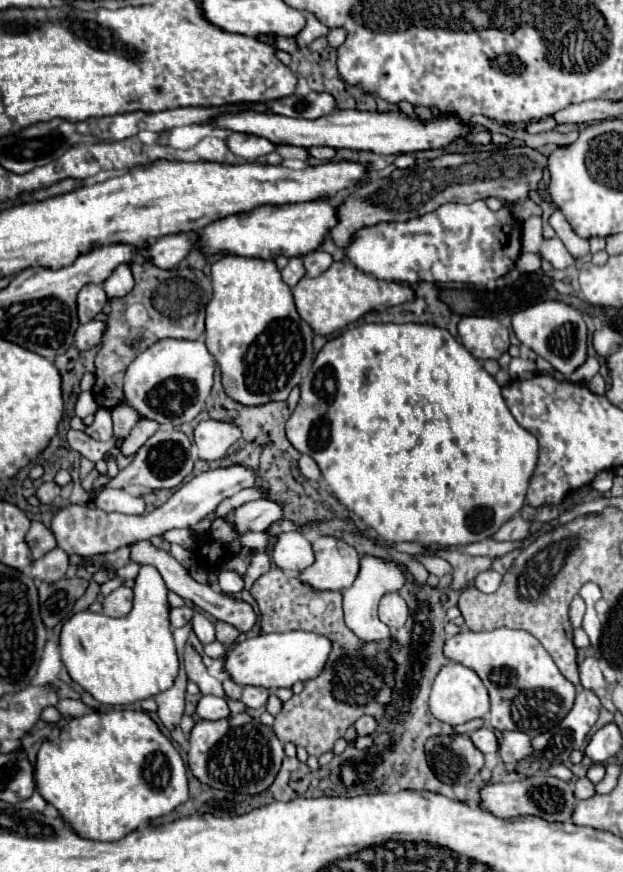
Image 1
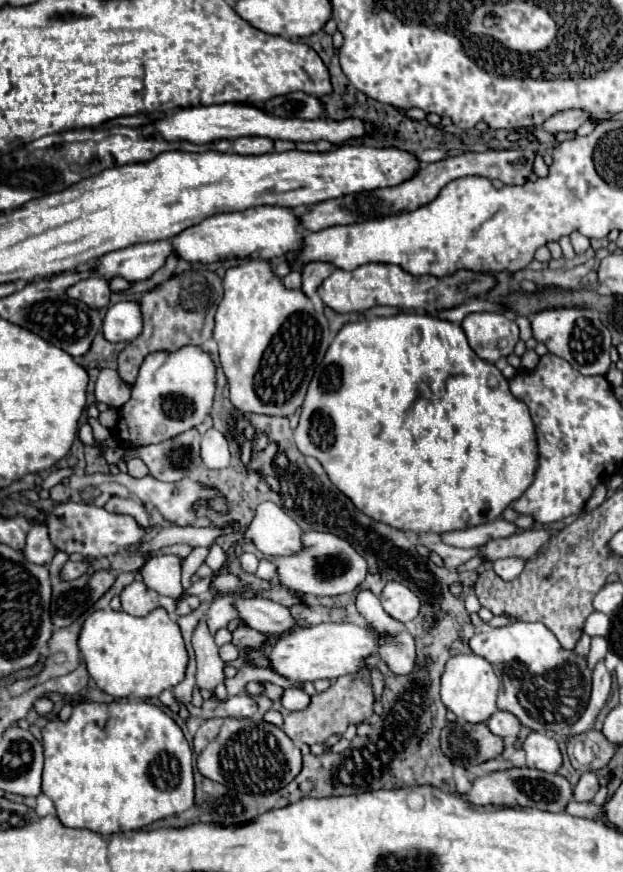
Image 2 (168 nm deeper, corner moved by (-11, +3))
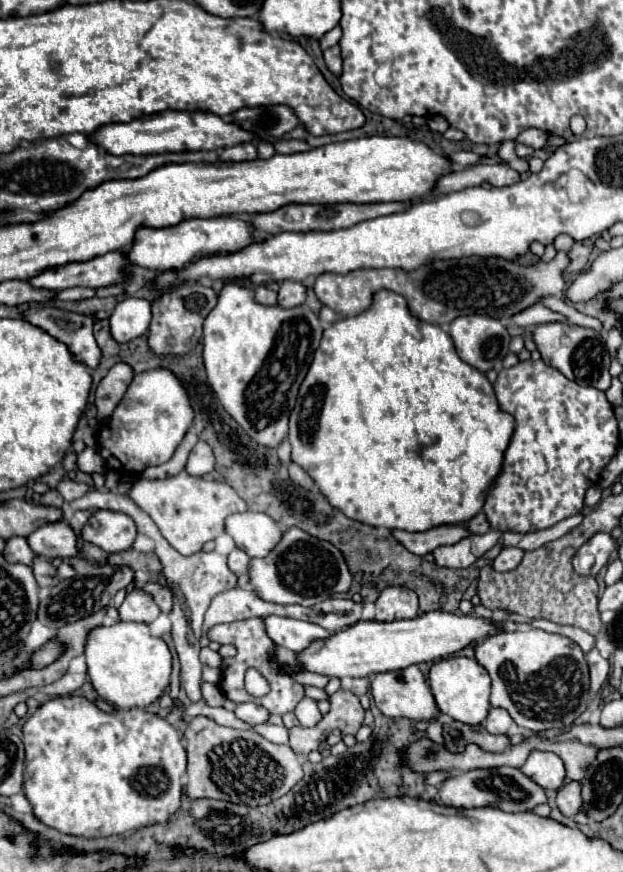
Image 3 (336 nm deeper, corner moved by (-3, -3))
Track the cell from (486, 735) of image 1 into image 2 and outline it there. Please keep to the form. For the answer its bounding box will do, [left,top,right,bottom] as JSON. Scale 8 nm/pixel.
[488,711,520,739]

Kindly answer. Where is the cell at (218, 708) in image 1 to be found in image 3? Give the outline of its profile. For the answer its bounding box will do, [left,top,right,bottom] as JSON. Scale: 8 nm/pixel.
[234,703,270,725]

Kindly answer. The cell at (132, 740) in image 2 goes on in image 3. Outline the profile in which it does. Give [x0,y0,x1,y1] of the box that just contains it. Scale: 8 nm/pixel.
[22,697,186,837]

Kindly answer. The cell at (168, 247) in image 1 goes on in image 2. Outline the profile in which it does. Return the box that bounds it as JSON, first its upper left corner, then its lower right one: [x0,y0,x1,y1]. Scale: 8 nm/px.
[96,241,174,283]

